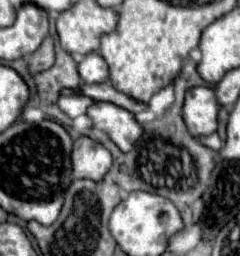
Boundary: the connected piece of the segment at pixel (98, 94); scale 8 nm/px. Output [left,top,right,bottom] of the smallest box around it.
[82,82,148,112]

